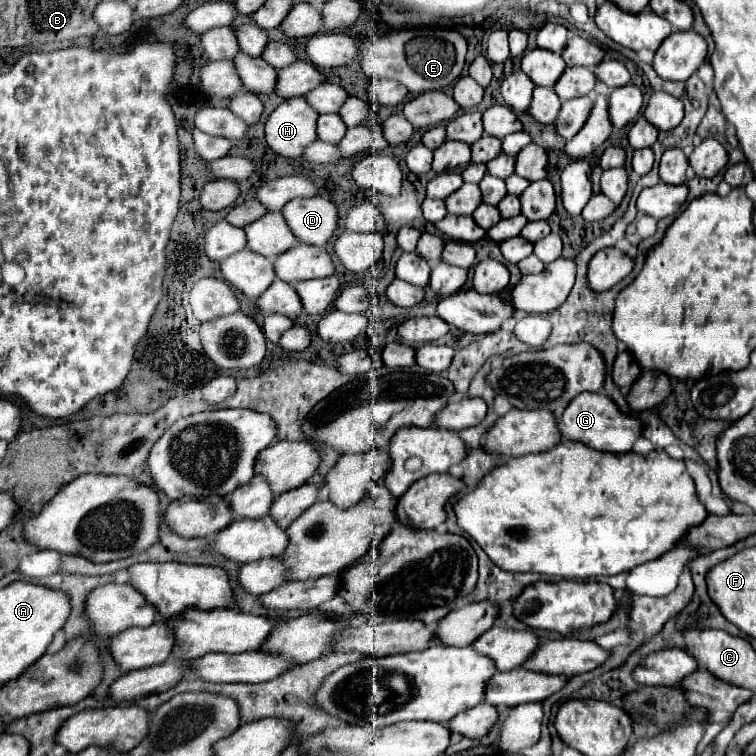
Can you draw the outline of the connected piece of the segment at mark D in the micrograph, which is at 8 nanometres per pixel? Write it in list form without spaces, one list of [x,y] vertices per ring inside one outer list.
[[[319,195],[289,201],[283,207],[283,217],[299,241],[319,247],[325,247],[337,227],[337,207]]]

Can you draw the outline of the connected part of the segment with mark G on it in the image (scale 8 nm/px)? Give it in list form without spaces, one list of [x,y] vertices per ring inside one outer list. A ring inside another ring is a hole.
[[[581,393],[579,397],[571,399],[565,411],[557,417],[557,429],[561,437],[571,441],[579,441],[597,451],[611,451],[611,453],[625,453],[631,451],[631,445],[637,437],[641,437],[641,421],[629,415],[623,415],[619,407],[607,397],[607,393]]]

